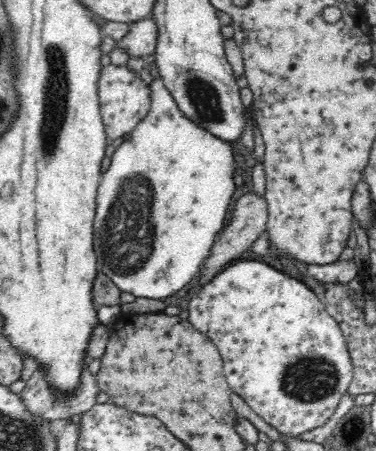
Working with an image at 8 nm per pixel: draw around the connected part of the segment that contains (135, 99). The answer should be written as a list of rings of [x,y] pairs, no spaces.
[[[110,63],[102,66],[98,71],[97,87],[101,120],[105,127],[106,136],[111,142],[124,140],[124,135],[129,134],[131,130],[137,127],[137,123],[149,111],[148,84],[145,84],[141,76],[129,71],[125,65],[113,65]]]

